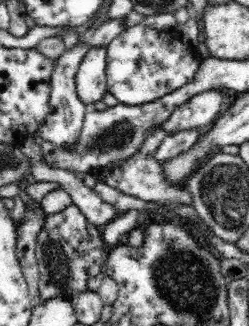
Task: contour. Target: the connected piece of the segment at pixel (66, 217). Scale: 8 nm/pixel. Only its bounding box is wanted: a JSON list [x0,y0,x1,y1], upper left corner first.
[35,203,108,302]

